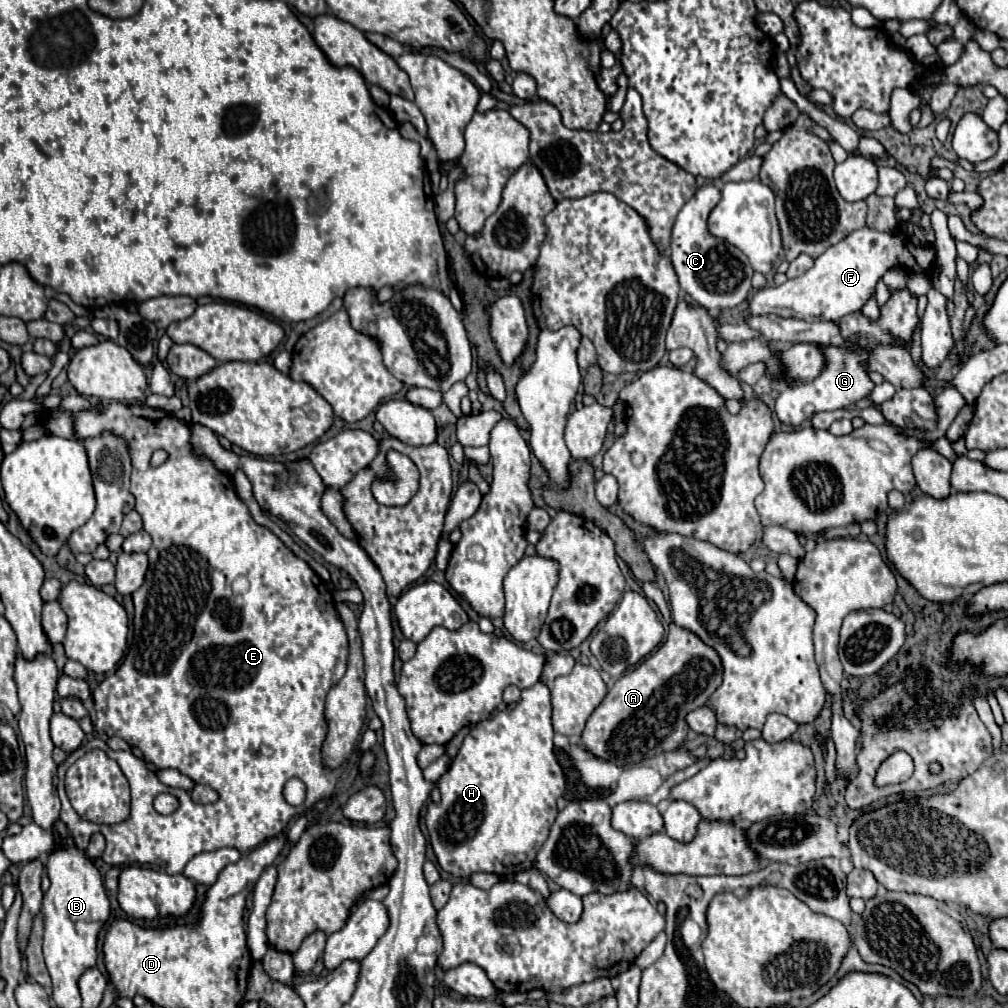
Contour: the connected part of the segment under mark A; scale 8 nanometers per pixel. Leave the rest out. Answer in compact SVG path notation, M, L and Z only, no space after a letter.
M671 623L663 645L633 671L625 673L607 693L603 703L591 713L581 735L583 745L597 759L611 761L615 765L631 765L665 751L675 751L685 741L685 735L689 731L689 725L685 721L687 713L707 705L711 693L721 685L721 681L723 665L719 661L719 653L715 653L715 649L703 643L701 637L695 637L695 633L691 633L689 629Z

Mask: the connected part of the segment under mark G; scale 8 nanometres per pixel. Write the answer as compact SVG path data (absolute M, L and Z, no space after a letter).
M821 347L823 355L825 355L825 369L823 373L809 381L809 383L801 383L795 387L785 387L785 391L781 391L781 395L777 397L775 403L775 413L779 417L779 421L783 425L791 425L791 427L801 427L805 425L805 421L809 421L817 411L835 411L835 409L843 409L851 403L857 403L859 399L867 397L871 393L871 389L875 387L867 375L867 371L863 369L861 361L867 359L867 355L857 355L853 351L847 349L839 349L839 347Z

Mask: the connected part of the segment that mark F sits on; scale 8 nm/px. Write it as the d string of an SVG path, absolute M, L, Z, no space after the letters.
M863 227L819 255L815 265L805 275L787 279L777 287L759 289L749 303L749 313L775 313L779 317L795 317L805 321L839 321L847 313L861 311L863 305L875 297L875 285L887 273L887 269L899 265L911 275L929 277L929 271L933 271L935 265L935 255L933 245L915 245L901 229L895 229L895 233L879 233L877 229Z

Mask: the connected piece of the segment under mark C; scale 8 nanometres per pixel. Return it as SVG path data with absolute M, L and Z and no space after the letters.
M713 183L699 187L699 191L679 211L669 245L669 259L677 273L681 289L711 313L719 313L743 303L751 291L753 277L753 267L747 261L747 255L731 243L713 237L707 229L709 213L719 203L719 197L721 193Z

